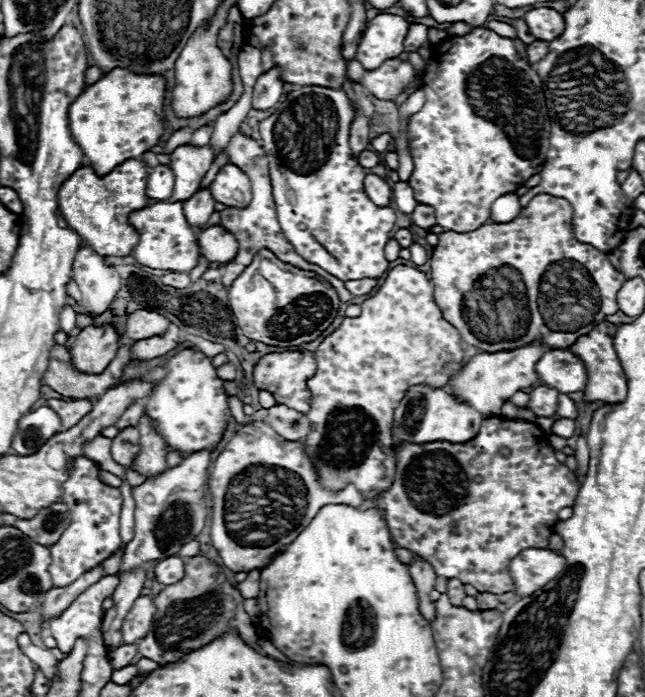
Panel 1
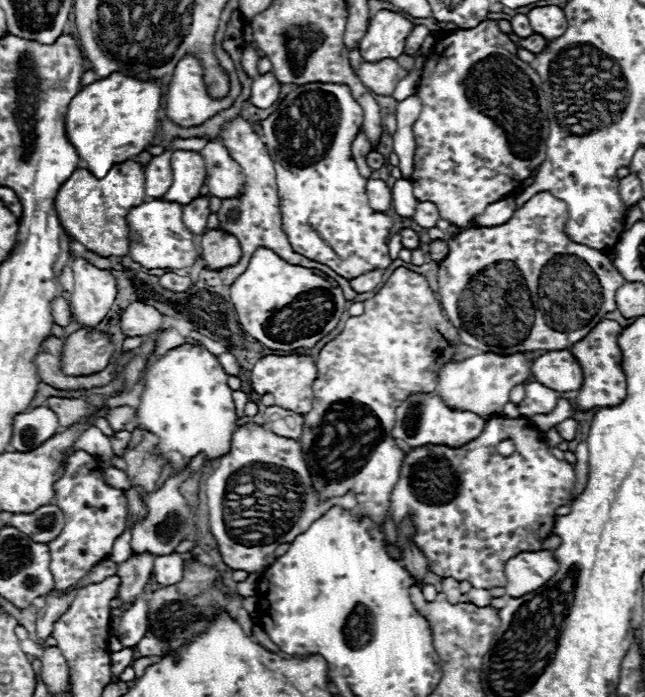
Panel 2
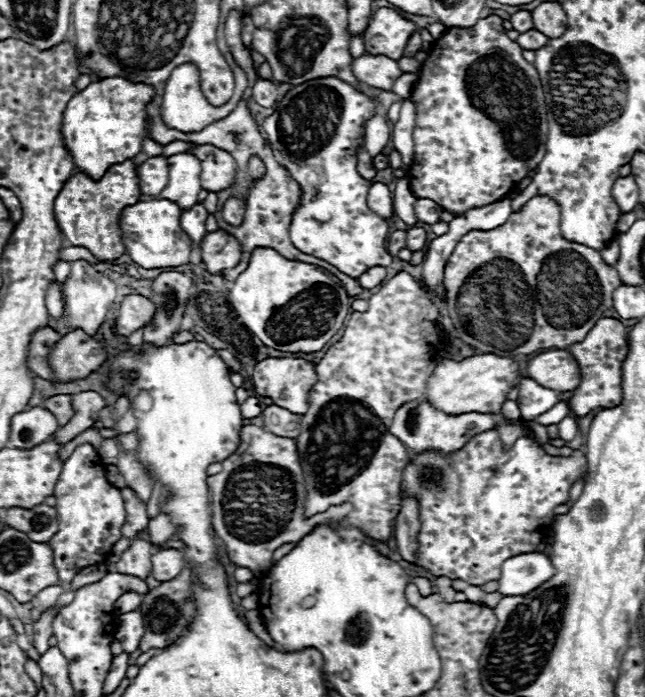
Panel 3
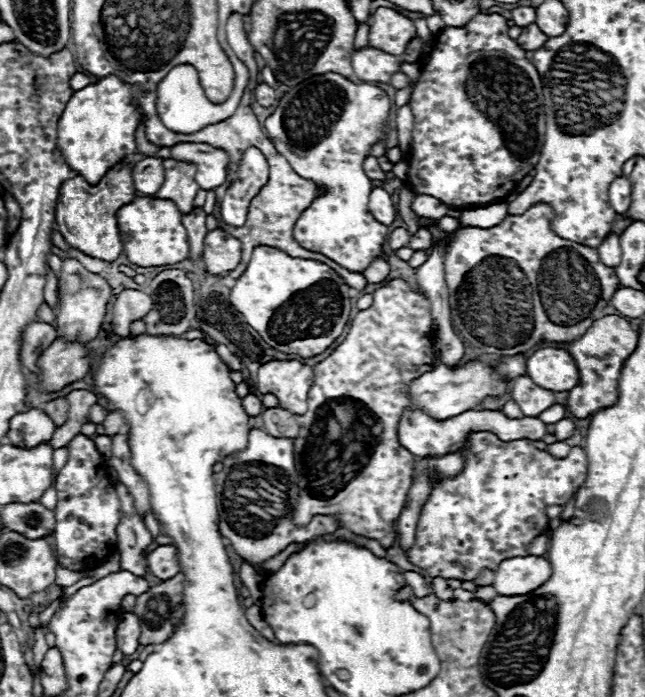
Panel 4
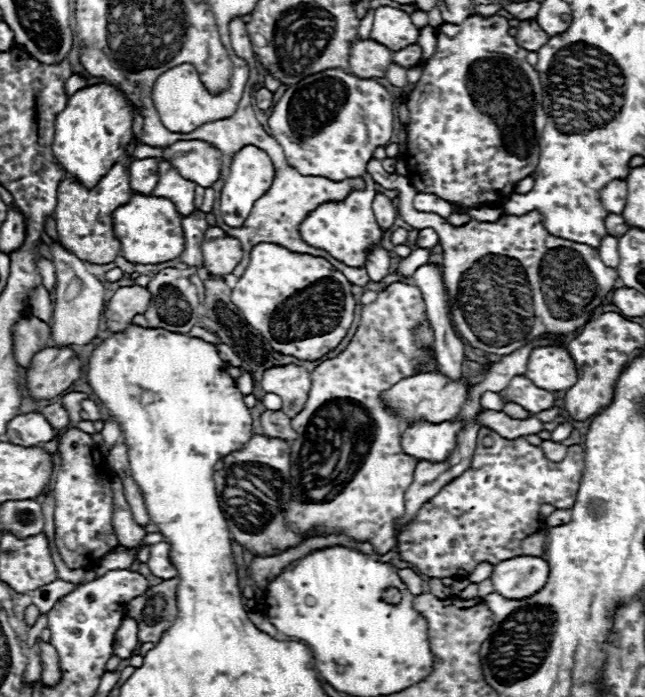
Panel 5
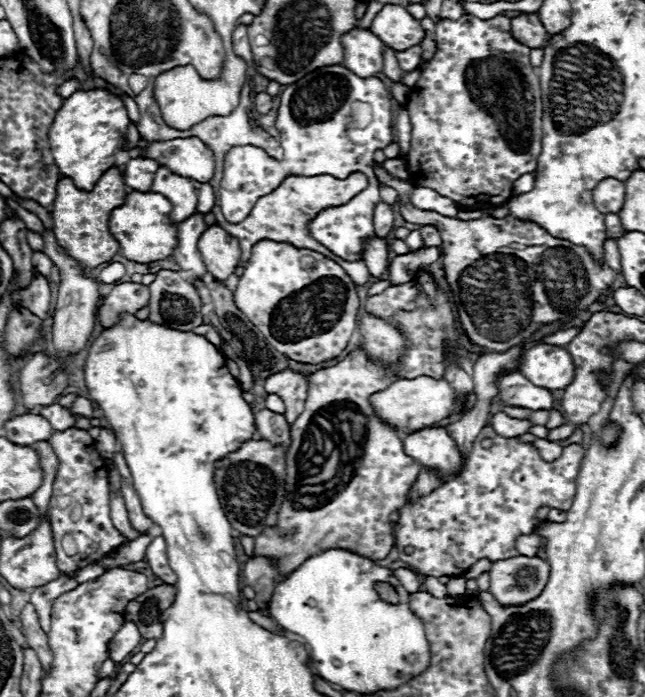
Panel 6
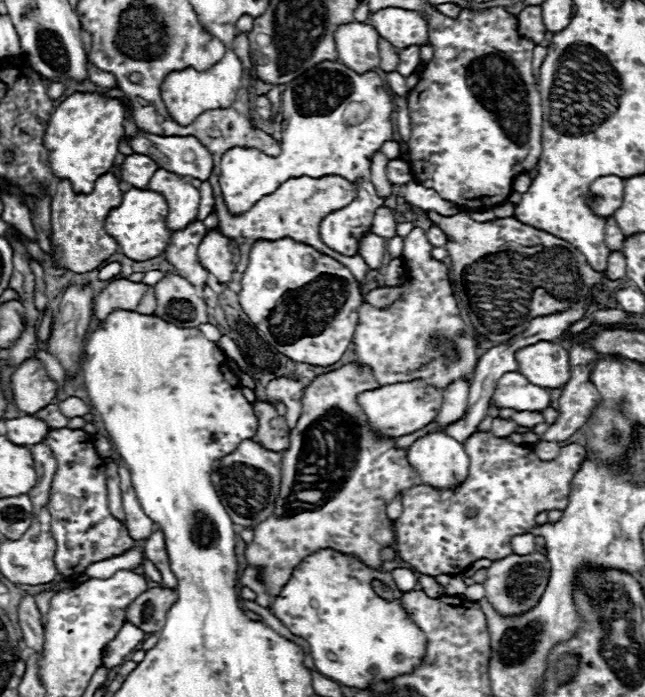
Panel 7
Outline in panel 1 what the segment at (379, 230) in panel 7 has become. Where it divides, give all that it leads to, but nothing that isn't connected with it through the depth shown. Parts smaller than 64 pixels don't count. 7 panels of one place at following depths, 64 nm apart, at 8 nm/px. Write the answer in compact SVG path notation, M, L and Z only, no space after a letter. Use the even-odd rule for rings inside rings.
M368 174L366 180L364 180L364 188L368 192L368 198L376 204L376 206L388 206L390 204L390 198L392 198L392 188L390 184L376 176L376 174Z

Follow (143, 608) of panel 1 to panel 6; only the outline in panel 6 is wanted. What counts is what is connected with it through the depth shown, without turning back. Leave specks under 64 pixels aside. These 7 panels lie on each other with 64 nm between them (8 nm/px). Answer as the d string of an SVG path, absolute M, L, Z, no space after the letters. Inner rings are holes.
M124 622L120 632L116 632L116 636L112 638L112 644L108 646L108 656L114 662L122 662L138 644L140 644L140 632L136 628L134 622Z

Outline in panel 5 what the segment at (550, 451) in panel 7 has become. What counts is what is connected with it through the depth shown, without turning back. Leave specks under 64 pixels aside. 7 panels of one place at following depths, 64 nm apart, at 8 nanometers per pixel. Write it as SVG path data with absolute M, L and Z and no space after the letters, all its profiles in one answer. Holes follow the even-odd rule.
M544 440L544 442L540 444L540 448L544 450L546 458L550 458L550 460L554 460L554 462L562 460L562 458L566 456L566 450L568 450L568 446L564 446L564 444L560 444L560 442L552 442L552 440Z

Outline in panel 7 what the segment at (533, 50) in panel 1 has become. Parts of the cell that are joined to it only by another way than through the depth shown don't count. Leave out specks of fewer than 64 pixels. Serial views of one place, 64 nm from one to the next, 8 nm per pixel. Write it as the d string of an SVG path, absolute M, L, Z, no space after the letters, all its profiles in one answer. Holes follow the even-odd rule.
M526 6L518 14L518 34L532 40L534 44L542 44L546 36L546 28L542 22L540 6Z

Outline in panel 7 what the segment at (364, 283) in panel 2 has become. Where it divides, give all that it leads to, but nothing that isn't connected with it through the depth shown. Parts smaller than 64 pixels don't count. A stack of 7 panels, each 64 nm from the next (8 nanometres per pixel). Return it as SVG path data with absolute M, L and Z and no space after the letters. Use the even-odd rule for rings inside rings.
M368 232L364 240L360 240L360 256L372 270L380 270L384 262L384 252L386 252L386 240Z

